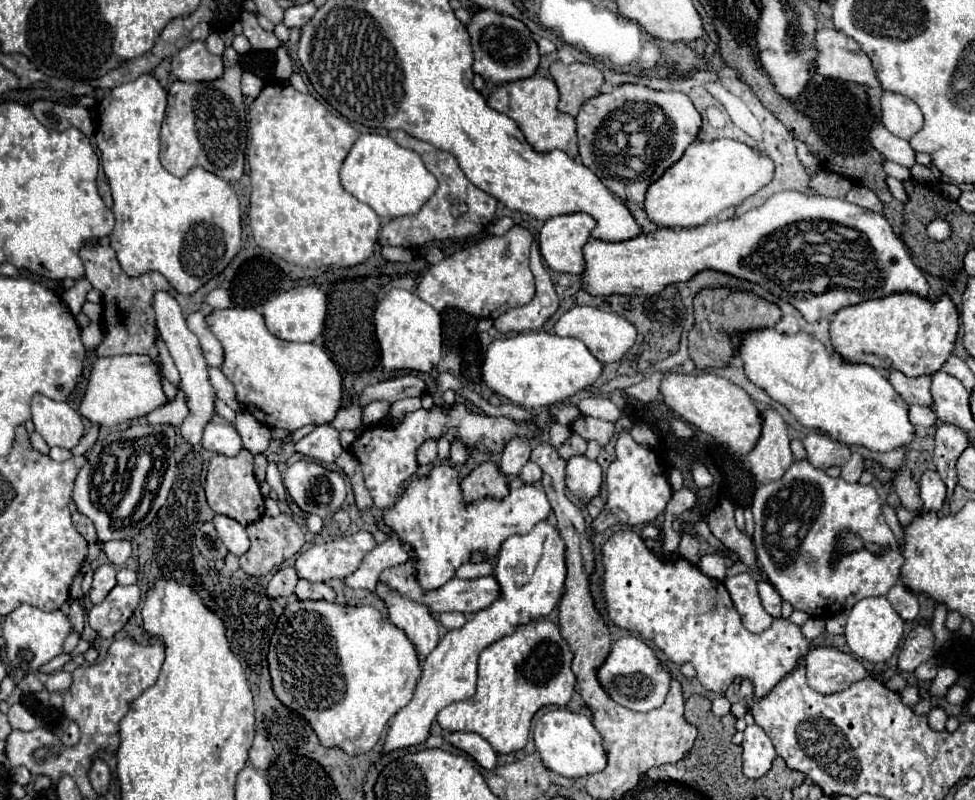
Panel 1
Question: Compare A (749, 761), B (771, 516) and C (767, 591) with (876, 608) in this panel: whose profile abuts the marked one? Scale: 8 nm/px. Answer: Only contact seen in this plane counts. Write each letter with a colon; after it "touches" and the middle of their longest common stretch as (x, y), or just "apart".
A: apart
B: touches (863, 598)
C: apart

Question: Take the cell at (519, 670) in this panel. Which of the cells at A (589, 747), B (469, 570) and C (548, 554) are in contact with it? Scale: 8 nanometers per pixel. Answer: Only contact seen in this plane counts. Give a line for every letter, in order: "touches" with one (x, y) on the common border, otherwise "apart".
A: touches (531, 726)
B: apart
C: touches (477, 663)

